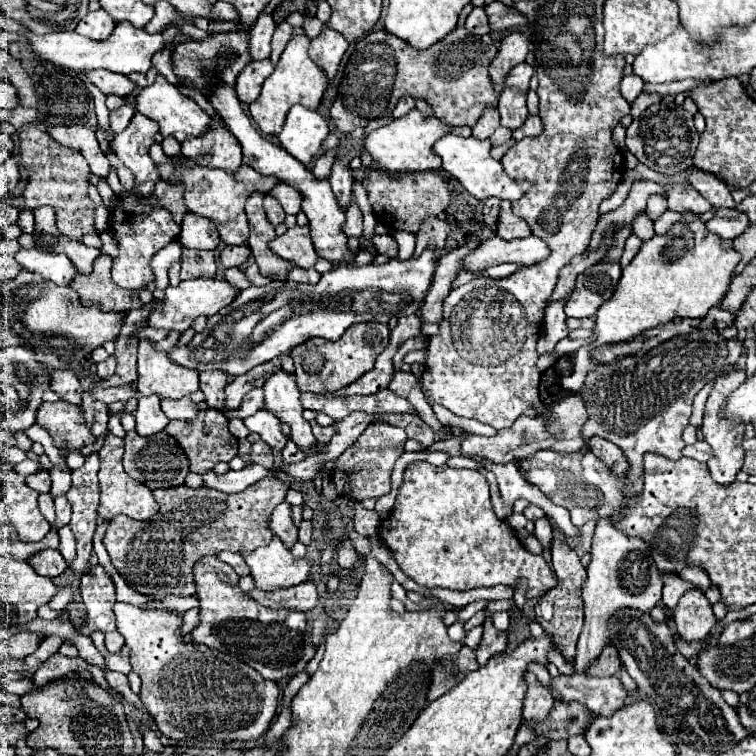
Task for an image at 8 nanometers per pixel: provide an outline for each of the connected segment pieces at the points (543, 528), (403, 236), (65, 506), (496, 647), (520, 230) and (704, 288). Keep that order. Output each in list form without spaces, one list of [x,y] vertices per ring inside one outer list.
[[[546,516],[540,518],[540,520],[536,520],[536,532],[534,532],[534,536],[542,544],[542,548],[548,548],[550,540],[552,540],[552,524],[550,524],[550,520]]]
[[[395,230],[393,237],[398,244],[398,258],[400,260],[411,258],[416,245],[415,235],[406,231]]]
[[[58,496],[54,498],[56,504],[56,526],[66,526],[70,522],[70,514],[72,514],[72,504],[66,500],[66,496]]]
[[[488,616],[484,620],[484,634],[482,634],[482,640],[476,648],[476,660],[478,664],[486,664],[492,656],[500,654],[508,644],[508,632],[502,632],[502,630],[496,630],[494,624],[492,624],[492,616]]]
[[[506,200],[500,204],[500,218],[498,218],[498,230],[496,230],[496,234],[502,236],[504,240],[530,236],[530,226],[522,218],[514,216],[510,202],[506,202]]]
[[[686,212],[684,220],[688,222],[674,224],[668,234],[654,236],[652,240],[644,242],[634,260],[622,270],[622,278],[612,298],[602,304],[596,314],[596,338],[574,352],[572,374],[562,378],[564,392],[582,390],[586,372],[598,368],[598,362],[592,358],[596,348],[630,342],[630,338],[636,338],[642,334],[642,330],[662,326],[674,318],[704,318],[708,310],[718,306],[726,296],[732,270],[738,264],[740,254],[736,250],[724,250],[722,240],[708,232],[696,214]]]

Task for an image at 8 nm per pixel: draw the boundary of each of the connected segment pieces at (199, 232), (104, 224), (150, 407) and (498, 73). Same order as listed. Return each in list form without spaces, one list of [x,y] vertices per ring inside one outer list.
[[[188,212],[182,220],[182,232],[180,232],[178,240],[184,248],[214,250],[220,242],[220,236],[208,218],[200,218],[200,216],[194,216],[192,212]]]
[[[96,205],[96,210],[94,212],[94,226],[98,232],[104,232],[109,226],[109,211],[103,205]]]
[[[140,396],[134,418],[136,418],[136,432],[140,436],[158,434],[168,424],[168,418],[160,408],[160,398],[158,396]]]
[[[510,32],[502,40],[500,52],[496,54],[496,58],[490,64],[490,78],[492,78],[498,94],[502,90],[504,76],[510,72],[510,68],[520,64],[528,56],[530,50],[532,50],[532,40],[528,36],[524,36],[522,32]]]

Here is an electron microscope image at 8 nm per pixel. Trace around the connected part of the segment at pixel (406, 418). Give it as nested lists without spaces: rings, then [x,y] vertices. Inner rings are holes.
[[[374,414],[372,422],[378,422],[378,420],[406,430],[406,436],[420,442],[424,448],[428,448],[436,442],[434,430],[416,414]]]

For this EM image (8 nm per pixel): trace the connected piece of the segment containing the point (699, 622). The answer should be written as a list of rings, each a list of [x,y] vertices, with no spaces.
[[[690,588],[674,608],[674,622],[680,638],[686,642],[704,640],[718,622],[712,614],[712,606],[702,590]]]

